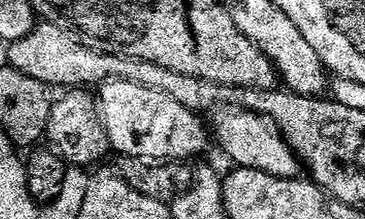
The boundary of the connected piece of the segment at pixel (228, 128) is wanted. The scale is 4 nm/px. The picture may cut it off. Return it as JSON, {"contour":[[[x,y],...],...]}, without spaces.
{"contour":[[[225,108],[217,112],[216,129],[214,125],[214,141],[233,162],[233,166],[242,169],[257,169],[275,177],[299,178],[302,173],[300,160],[296,152],[286,143],[283,133],[268,117],[251,113],[245,109]]]}

